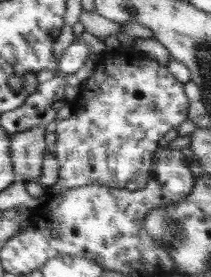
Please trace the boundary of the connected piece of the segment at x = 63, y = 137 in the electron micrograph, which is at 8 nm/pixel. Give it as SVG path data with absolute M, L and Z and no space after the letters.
M104 54L95 72L85 81L85 90L94 94L94 101L87 101L82 110L75 110L69 118L57 122L56 142L53 152L59 160L59 181L49 188L49 195L58 196L65 190L81 186L100 184L127 191L142 190L150 183L153 152L157 142L171 128L179 126L187 118L187 102L183 94L183 84L177 82L165 65L153 60L133 60L133 62L113 62L113 56Z

